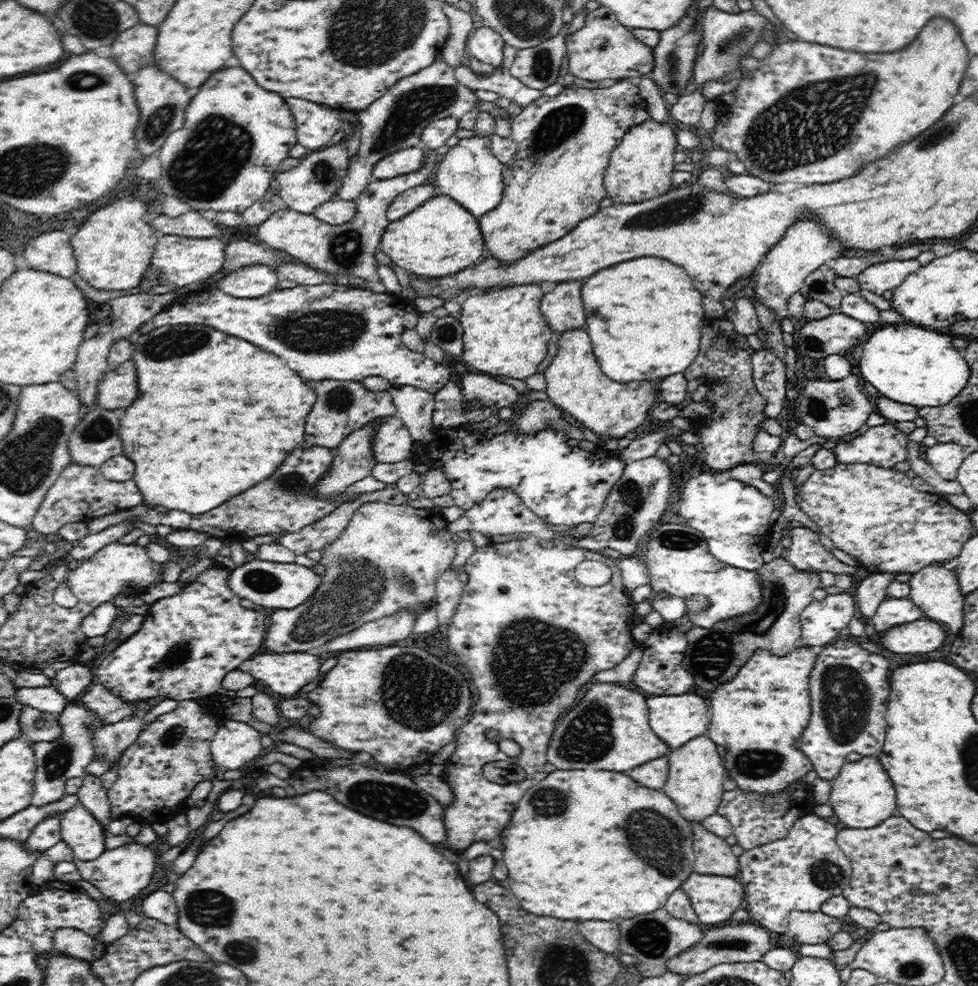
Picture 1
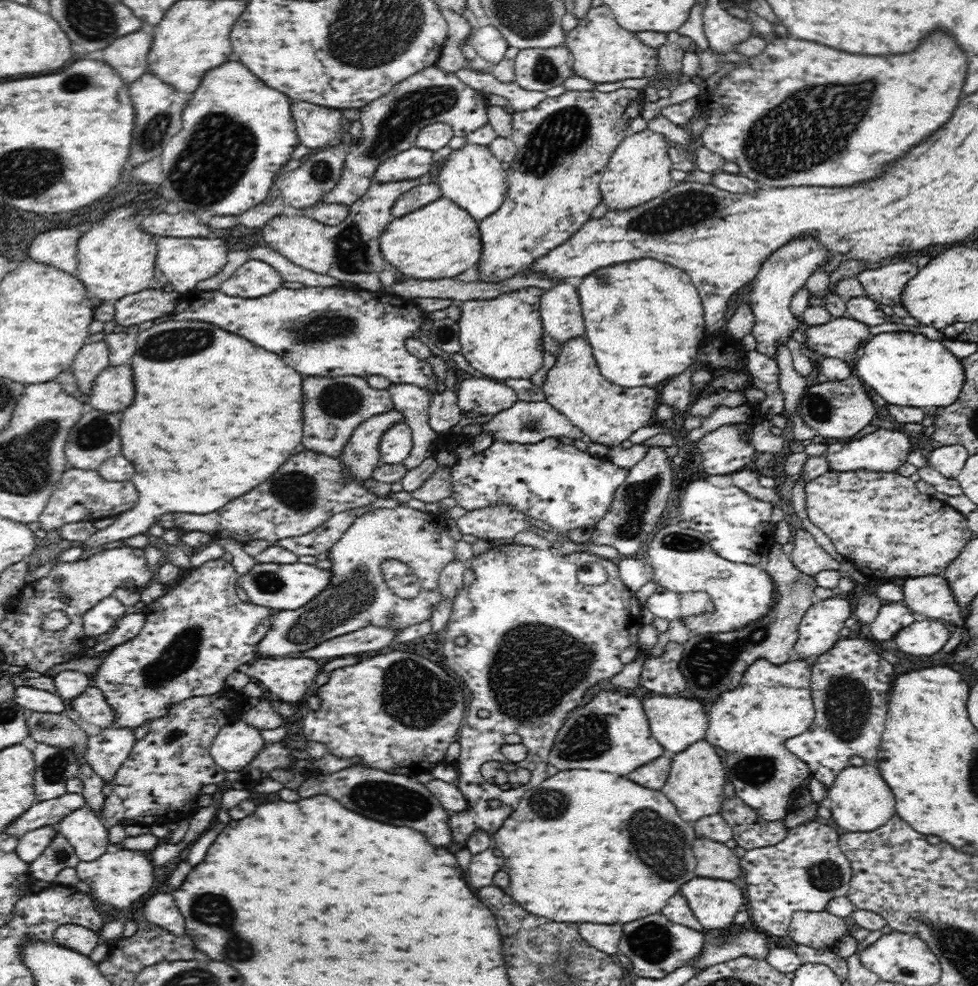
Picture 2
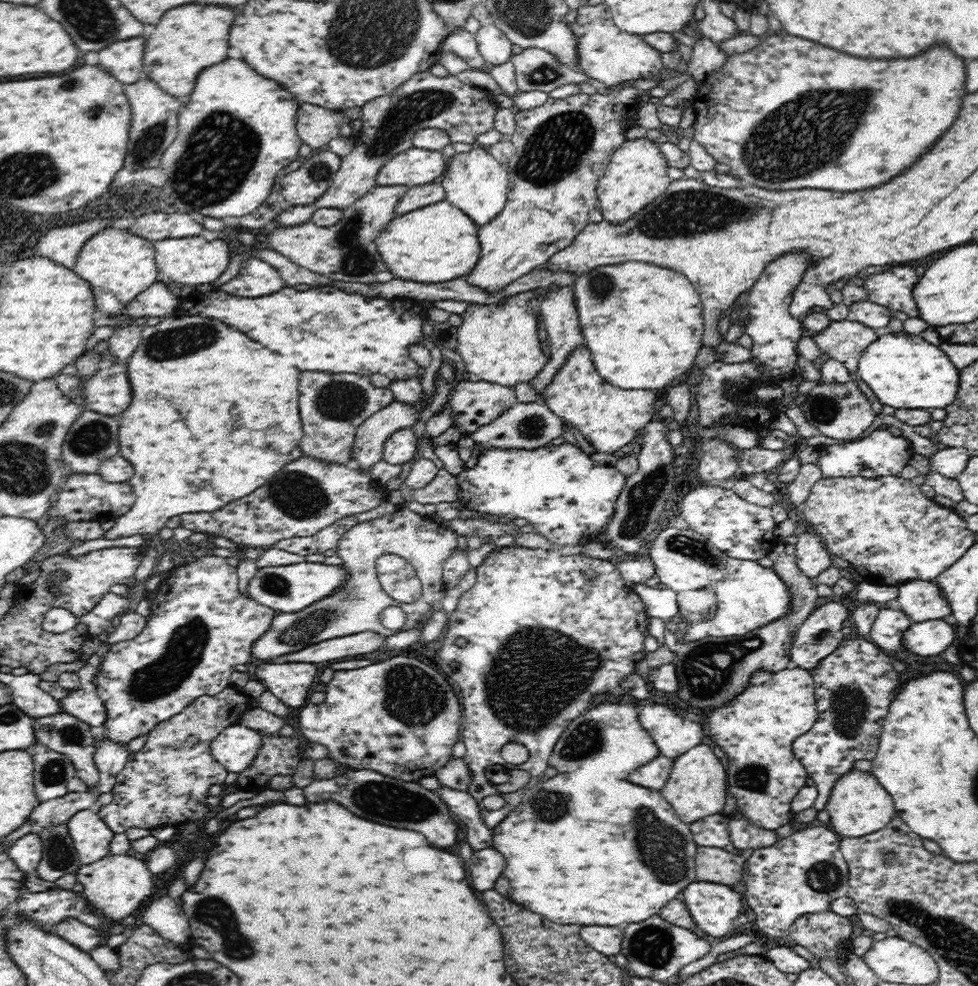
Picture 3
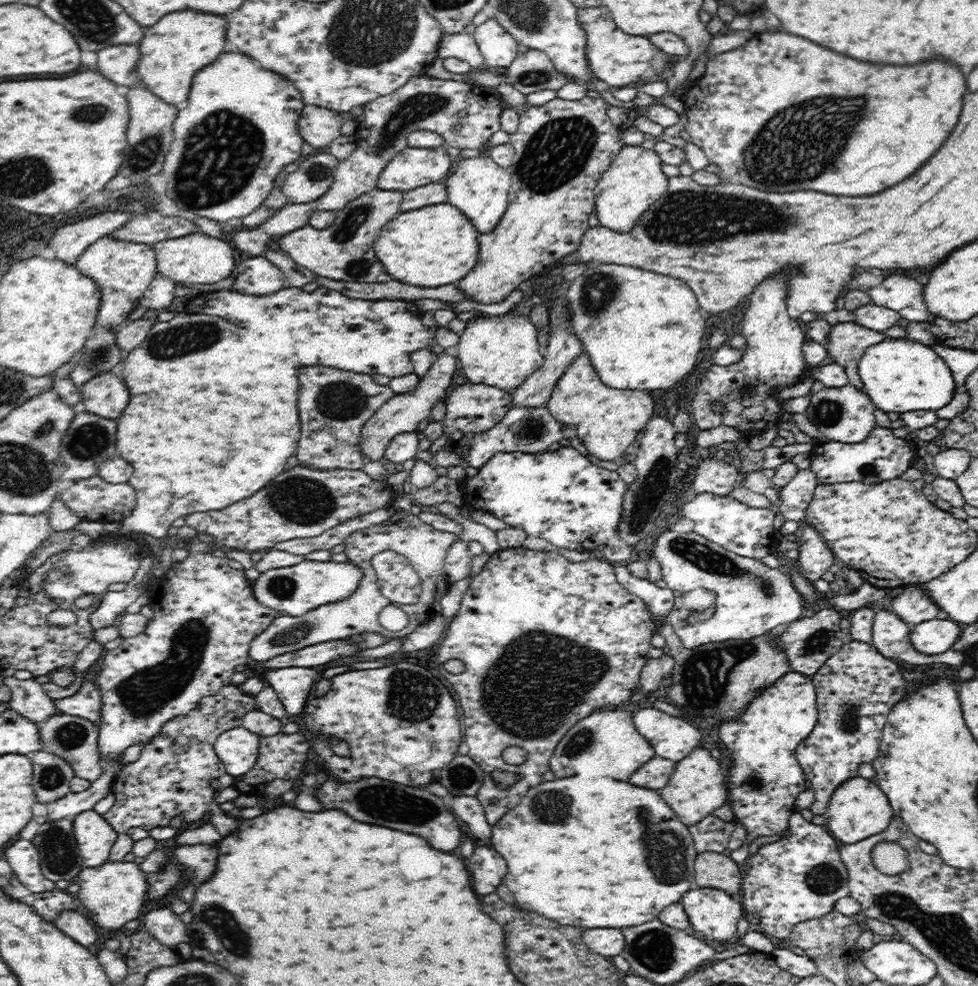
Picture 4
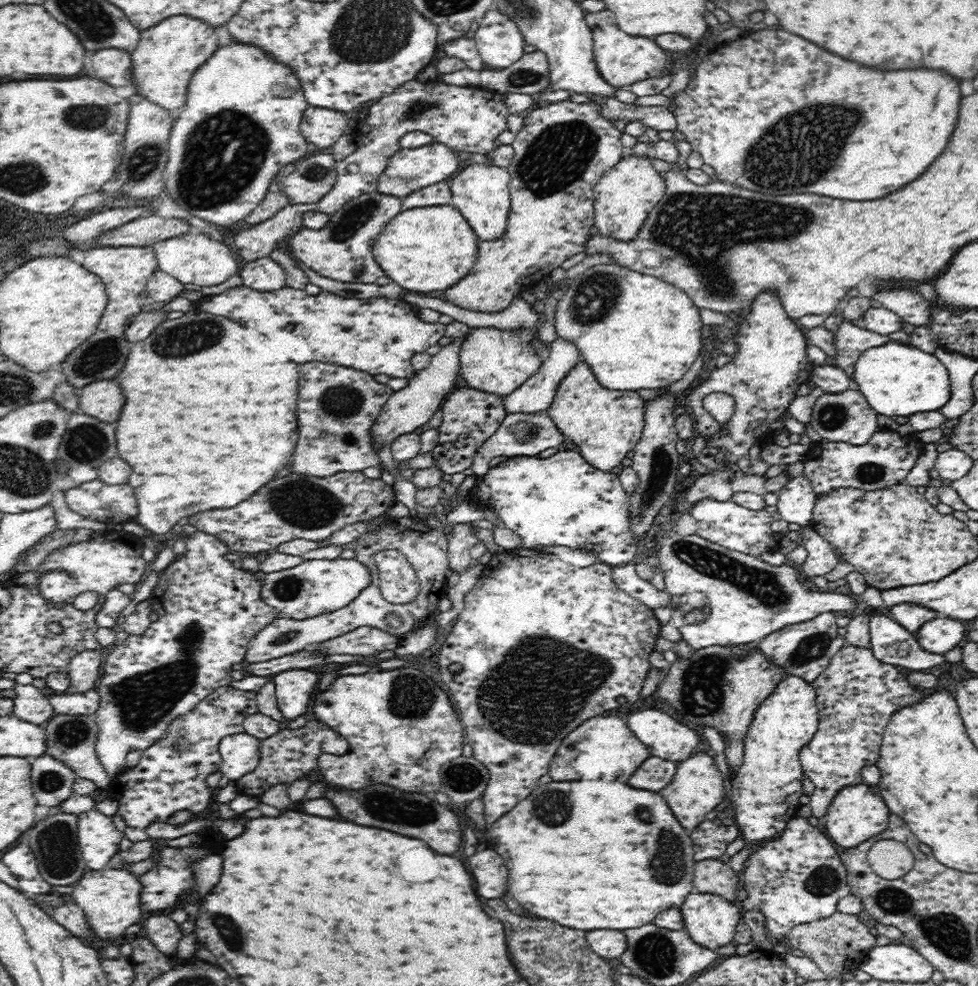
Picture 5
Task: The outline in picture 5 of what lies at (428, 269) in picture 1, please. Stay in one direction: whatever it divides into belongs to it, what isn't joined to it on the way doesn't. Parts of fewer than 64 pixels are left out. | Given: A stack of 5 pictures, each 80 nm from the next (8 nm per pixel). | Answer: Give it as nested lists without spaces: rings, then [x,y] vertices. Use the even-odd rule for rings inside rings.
[[[451,204],[401,210],[374,242],[374,260],[407,291],[442,292],[464,278],[478,258],[480,241],[462,216]]]

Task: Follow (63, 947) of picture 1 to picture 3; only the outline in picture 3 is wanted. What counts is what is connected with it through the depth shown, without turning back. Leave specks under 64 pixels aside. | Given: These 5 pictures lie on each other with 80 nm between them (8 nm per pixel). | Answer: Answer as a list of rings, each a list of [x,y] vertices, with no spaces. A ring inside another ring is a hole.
[[[64,918],[64,921],[53,926],[53,931],[60,938],[66,938],[68,942],[88,953],[98,947],[102,940],[96,927],[88,926],[77,918]]]

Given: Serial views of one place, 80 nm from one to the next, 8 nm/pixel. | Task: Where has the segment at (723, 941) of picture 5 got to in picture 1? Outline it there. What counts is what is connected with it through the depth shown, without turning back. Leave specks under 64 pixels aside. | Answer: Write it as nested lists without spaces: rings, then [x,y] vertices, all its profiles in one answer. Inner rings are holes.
[[[694,871],[682,884],[702,924],[729,924],[744,900],[743,882],[735,877],[698,874]]]

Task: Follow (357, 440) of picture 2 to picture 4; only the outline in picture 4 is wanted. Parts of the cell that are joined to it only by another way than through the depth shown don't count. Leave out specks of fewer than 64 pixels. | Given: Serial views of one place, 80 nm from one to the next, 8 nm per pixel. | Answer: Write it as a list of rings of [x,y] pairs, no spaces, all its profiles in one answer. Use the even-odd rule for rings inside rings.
[[[444,351],[435,355],[432,366],[419,378],[418,385],[410,392],[395,394],[388,402],[385,402],[373,415],[361,430],[360,447],[367,460],[379,461],[385,456],[388,443],[399,434],[418,431],[430,420],[430,411],[451,390],[454,370],[456,370],[458,358]]]

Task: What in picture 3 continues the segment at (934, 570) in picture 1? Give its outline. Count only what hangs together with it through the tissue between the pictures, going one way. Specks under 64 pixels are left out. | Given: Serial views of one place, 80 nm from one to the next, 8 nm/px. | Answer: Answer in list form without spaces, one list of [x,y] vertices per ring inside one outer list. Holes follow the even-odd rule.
[[[933,581],[906,582],[898,588],[898,597],[892,605],[906,614],[912,624],[952,615],[950,606]]]

